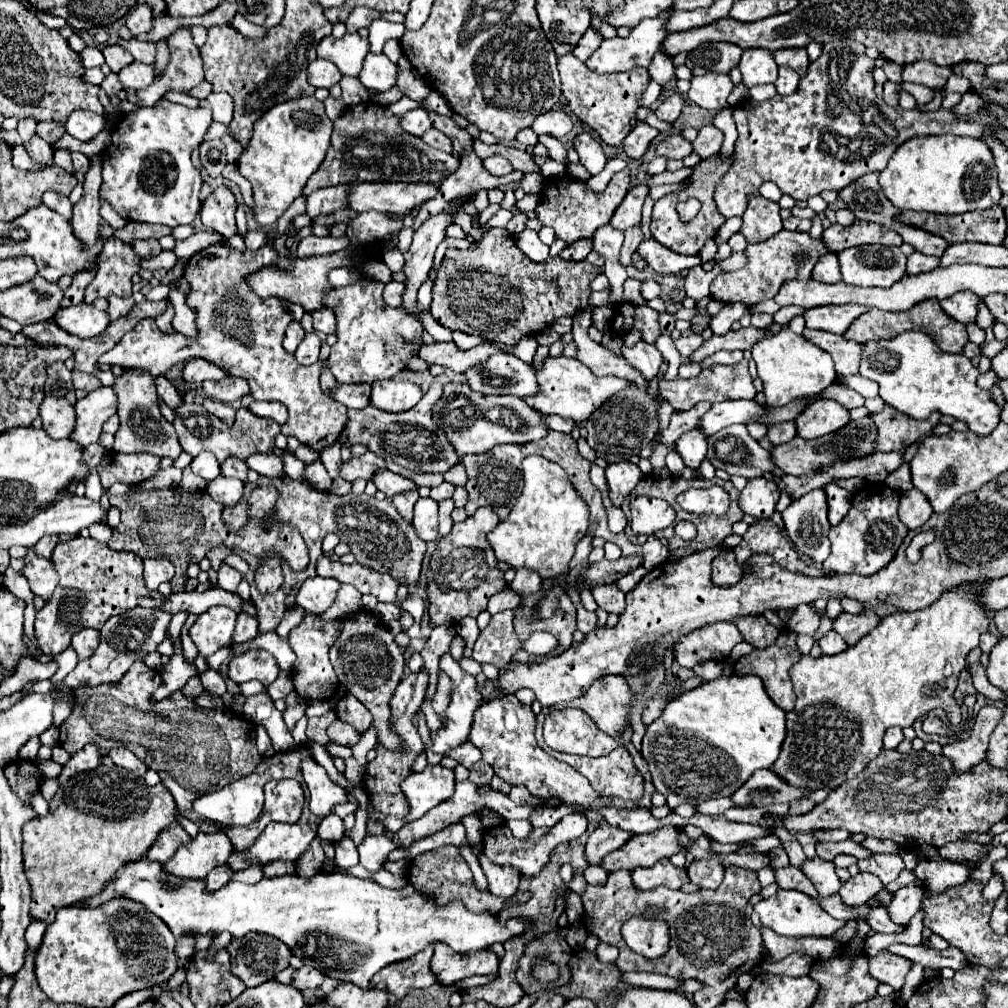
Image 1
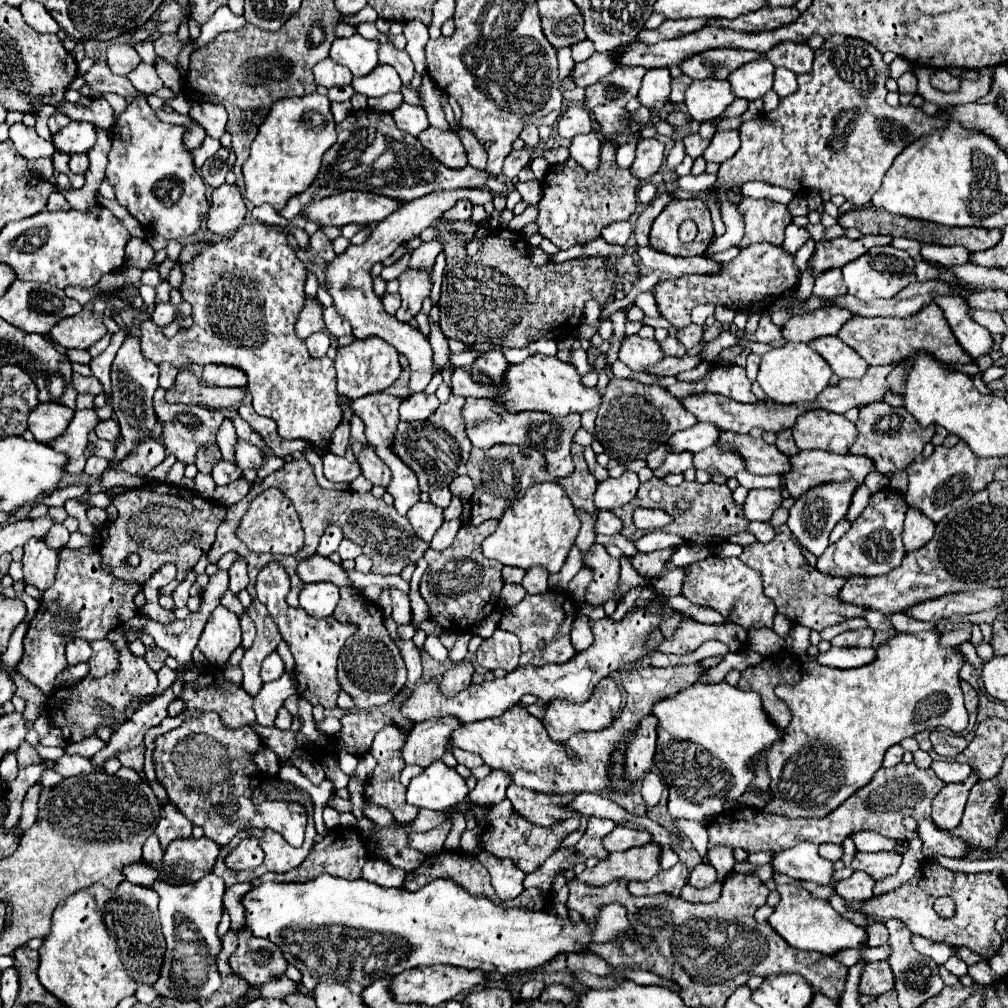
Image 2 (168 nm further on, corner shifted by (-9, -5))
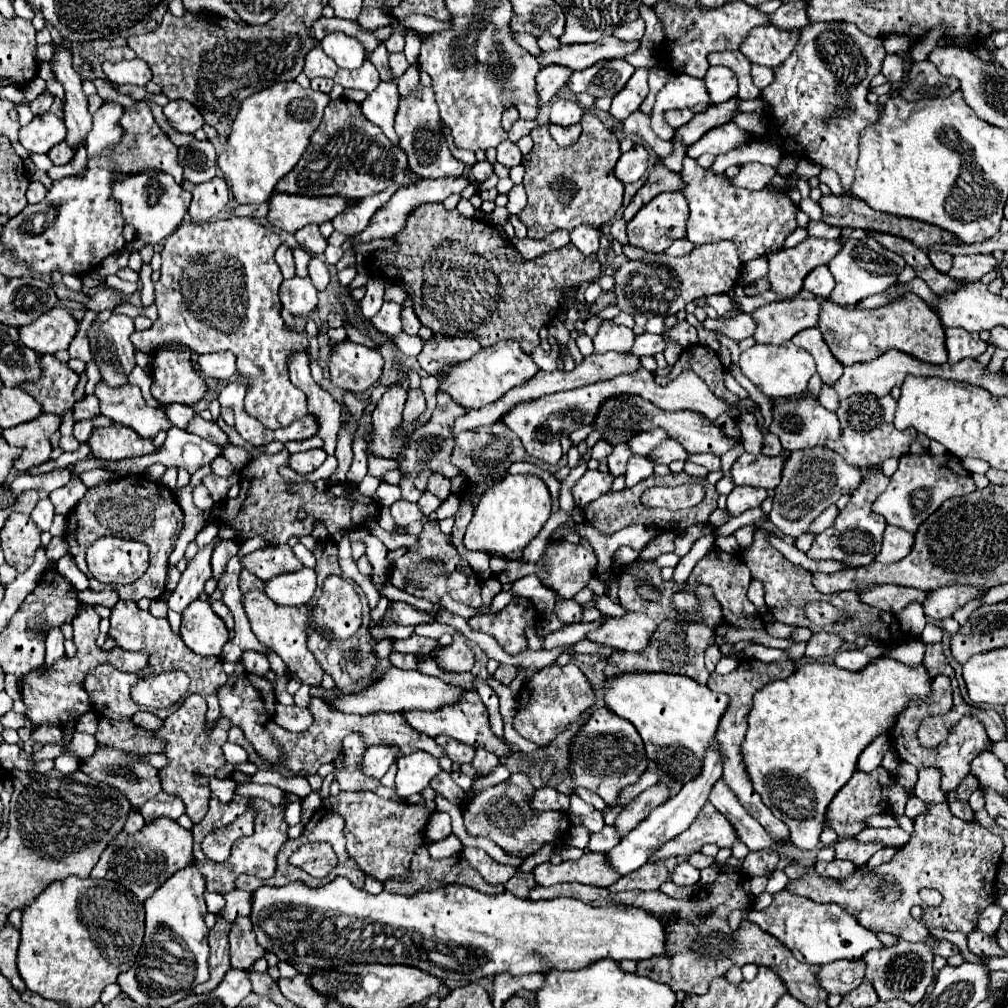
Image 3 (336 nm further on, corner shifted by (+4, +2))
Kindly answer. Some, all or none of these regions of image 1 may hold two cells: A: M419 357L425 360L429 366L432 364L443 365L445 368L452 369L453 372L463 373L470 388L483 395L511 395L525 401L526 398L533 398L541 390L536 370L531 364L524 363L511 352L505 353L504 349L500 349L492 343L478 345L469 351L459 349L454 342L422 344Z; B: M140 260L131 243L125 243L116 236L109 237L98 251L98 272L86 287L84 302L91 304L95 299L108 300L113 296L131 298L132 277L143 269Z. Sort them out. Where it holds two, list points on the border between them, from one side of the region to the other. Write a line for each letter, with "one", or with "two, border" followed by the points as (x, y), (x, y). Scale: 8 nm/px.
A: two, border (503, 352), (497, 352), (481, 365), (469, 368), (464, 373)
B: one

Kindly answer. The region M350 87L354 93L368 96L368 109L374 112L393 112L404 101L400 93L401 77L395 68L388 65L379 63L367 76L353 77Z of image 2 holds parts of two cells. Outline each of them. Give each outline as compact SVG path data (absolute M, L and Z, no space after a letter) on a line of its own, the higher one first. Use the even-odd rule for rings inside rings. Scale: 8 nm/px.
M379 63L367 76L353 77L350 87L354 93L368 97L381 97L400 92L402 81L395 68Z
M400 92L385 94L381 97L368 97L368 109L378 113L390 113L403 102L403 95Z

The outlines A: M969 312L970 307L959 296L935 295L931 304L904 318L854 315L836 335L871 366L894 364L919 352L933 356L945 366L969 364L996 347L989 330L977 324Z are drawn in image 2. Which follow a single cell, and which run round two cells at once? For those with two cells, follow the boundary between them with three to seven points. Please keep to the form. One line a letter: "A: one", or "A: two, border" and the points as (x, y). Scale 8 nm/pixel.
A: two, border (934, 300), (943, 312), (957, 344), (972, 360)

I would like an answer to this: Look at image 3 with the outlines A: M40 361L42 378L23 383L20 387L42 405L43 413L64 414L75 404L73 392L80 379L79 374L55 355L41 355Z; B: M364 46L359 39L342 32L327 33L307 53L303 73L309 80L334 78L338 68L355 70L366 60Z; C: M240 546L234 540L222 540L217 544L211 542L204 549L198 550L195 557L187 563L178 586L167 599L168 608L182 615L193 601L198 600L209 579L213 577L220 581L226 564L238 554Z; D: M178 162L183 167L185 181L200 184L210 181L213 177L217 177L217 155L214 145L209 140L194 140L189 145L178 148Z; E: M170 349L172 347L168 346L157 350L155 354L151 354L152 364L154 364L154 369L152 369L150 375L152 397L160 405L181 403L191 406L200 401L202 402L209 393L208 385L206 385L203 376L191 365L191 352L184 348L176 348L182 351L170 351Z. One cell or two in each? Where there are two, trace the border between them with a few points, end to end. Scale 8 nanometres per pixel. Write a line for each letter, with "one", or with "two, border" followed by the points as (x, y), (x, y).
A: one
B: two, border (318, 42), (319, 46), (339, 67)
C: two, border (215, 544), (210, 555), (210, 566), (213, 576)
D: one
E: one

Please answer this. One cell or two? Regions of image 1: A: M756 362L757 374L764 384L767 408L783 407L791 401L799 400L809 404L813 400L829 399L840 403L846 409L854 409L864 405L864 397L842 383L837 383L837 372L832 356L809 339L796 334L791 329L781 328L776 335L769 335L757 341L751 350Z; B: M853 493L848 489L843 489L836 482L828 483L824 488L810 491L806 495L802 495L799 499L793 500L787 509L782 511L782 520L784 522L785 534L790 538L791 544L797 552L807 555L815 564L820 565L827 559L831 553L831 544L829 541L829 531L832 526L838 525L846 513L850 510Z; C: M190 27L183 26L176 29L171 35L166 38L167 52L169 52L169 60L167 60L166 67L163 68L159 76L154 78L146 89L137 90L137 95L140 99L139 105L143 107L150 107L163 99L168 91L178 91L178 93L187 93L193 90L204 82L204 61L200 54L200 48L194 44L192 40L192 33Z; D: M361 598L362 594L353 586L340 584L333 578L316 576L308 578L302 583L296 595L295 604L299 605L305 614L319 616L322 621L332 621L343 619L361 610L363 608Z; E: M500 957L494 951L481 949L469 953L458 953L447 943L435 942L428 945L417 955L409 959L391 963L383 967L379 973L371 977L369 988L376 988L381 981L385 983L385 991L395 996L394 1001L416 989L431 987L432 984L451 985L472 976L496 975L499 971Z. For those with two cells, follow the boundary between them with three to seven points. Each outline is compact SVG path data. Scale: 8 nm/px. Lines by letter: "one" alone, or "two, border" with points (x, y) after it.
A: two, border (835, 382), (832, 382), (814, 395), (806, 395), (800, 398)
B: two, border (823, 488), (826, 497), (827, 518), (832, 525)
C: one
D: two, border (341, 584), (334, 601), (319, 616)
E: two, border (434, 944), (430, 968), (435, 975), (437, 983)

